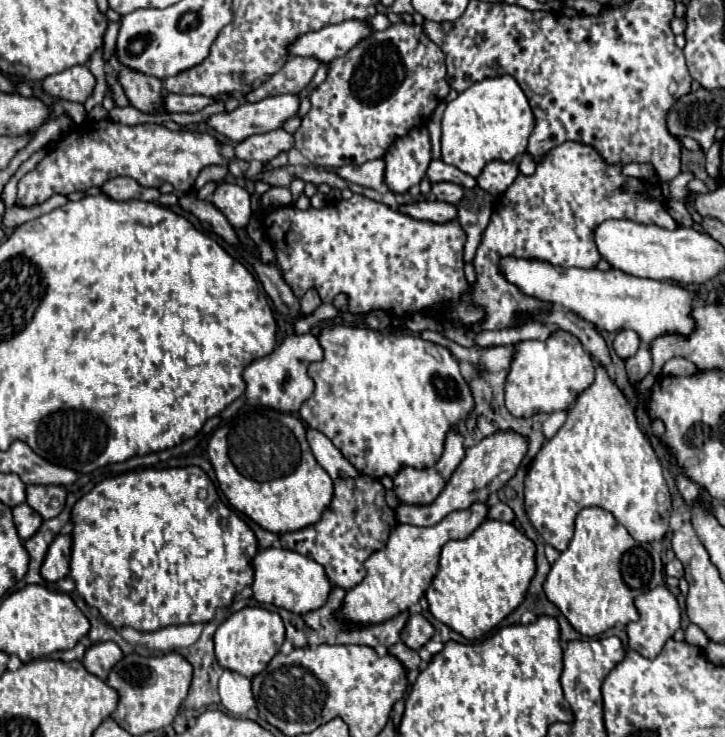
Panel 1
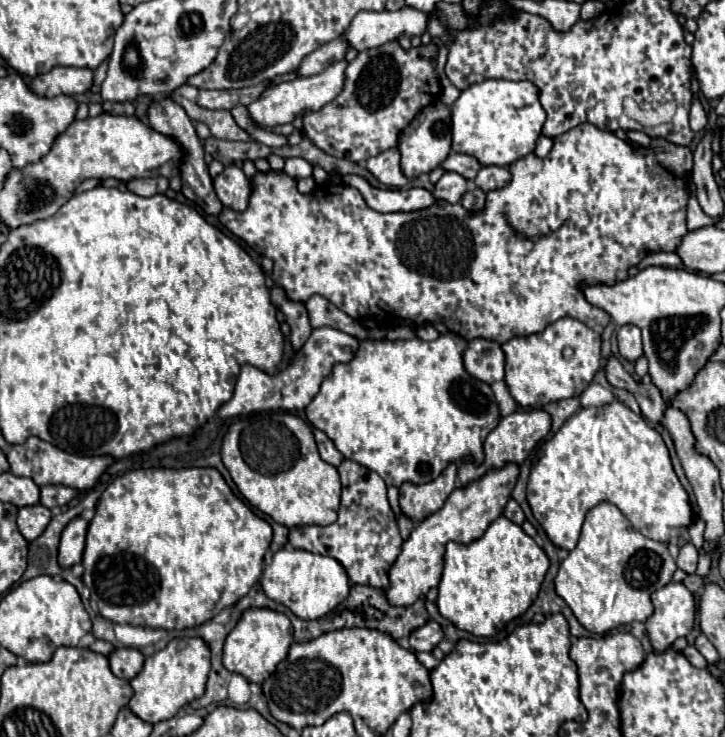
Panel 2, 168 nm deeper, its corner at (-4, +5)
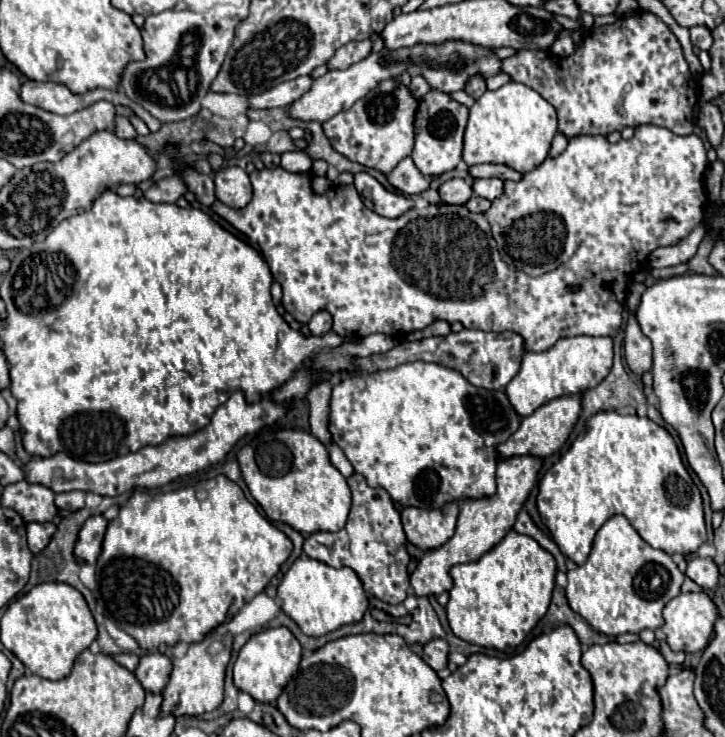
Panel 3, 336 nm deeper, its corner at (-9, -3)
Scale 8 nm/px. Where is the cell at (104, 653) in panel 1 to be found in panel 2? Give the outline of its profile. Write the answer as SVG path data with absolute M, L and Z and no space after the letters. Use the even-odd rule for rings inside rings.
M115 648L107 658L109 658L111 672L123 680L131 680L133 676L137 676L145 660L143 654L135 648Z

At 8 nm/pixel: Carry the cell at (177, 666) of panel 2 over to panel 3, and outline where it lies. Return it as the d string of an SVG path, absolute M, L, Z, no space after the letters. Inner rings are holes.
M216 632L208 634L202 642L190 644L188 652L182 658L174 658L174 670L170 674L168 686L162 690L162 714L174 716L200 716L204 712L212 712L222 704L224 698L224 676L226 666L230 662L232 652L232 636L218 636ZM222 642L222 650L216 652L214 644Z

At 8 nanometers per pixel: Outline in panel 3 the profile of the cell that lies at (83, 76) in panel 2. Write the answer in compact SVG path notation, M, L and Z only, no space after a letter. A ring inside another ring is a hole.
M26 80L20 88L20 98L26 104L34 104L42 110L54 112L54 114L72 114L76 110L82 110L94 102L108 100L114 105L125 105L131 108L134 113L141 118L151 132L158 131L162 123L154 118L142 106L132 102L122 90L92 90L86 94L72 94L66 86L54 84L54 82L36 82L36 80Z

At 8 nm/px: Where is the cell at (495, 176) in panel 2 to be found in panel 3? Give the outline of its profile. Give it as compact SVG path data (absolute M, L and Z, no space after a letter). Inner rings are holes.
M476 178L472 184L472 190L476 196L496 200L502 194L502 186L504 186L504 182L498 178Z

